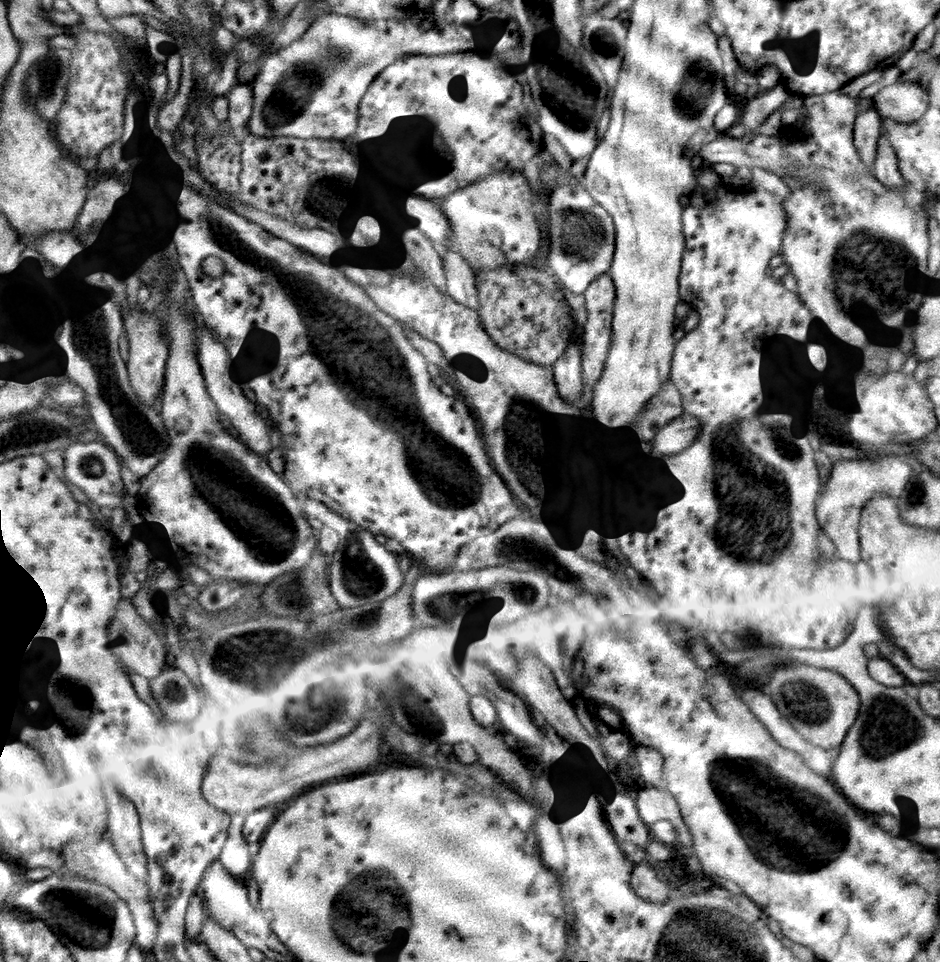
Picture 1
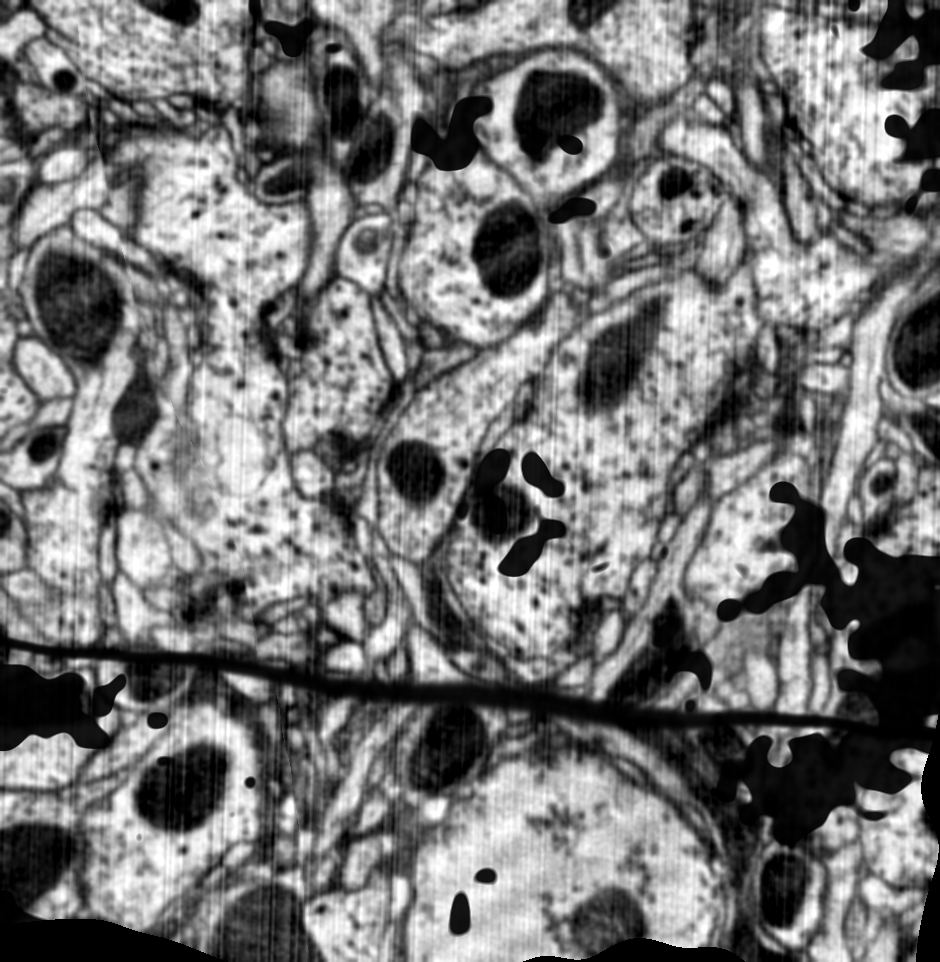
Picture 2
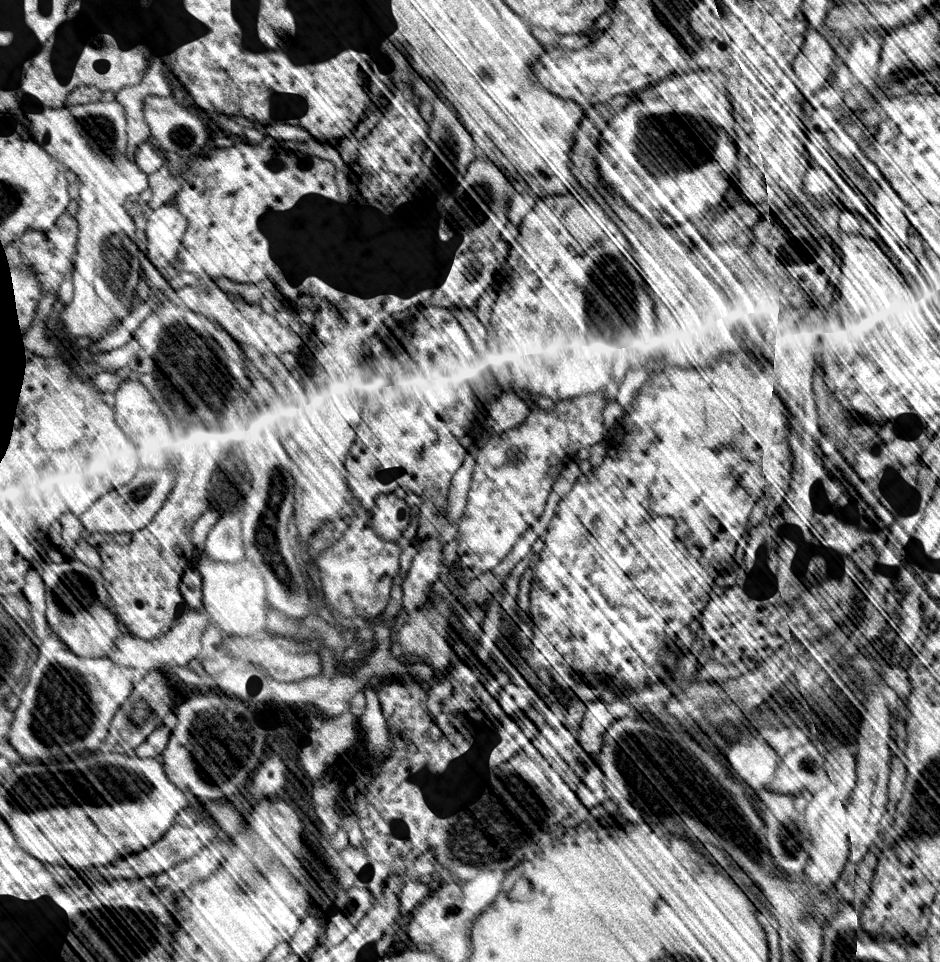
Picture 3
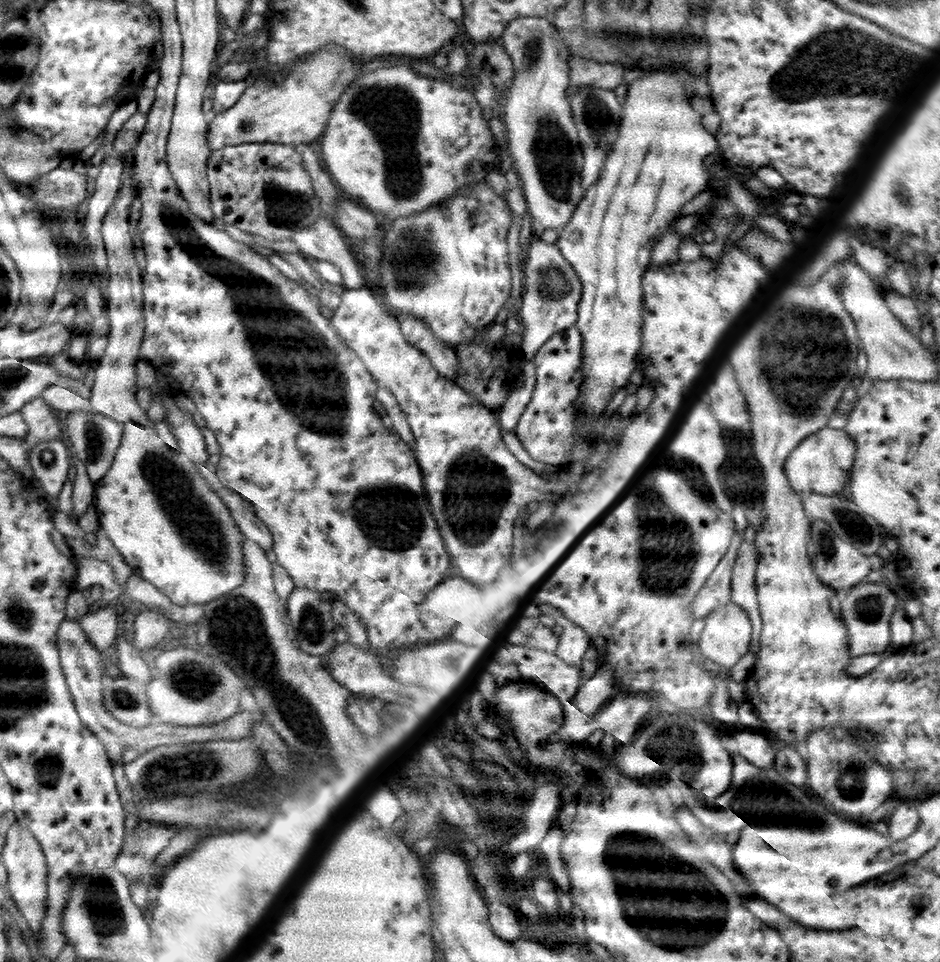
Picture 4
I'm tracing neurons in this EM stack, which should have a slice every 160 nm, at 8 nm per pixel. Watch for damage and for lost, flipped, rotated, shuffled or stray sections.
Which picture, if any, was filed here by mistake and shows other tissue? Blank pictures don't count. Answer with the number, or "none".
none

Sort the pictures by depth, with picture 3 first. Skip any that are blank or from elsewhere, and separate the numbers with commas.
3, 2, 4, 1

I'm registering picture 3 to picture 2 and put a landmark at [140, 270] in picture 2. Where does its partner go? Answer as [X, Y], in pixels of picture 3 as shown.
[241, 298]

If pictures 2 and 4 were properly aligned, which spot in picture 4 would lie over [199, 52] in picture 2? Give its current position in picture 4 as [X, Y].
[760, 125]

